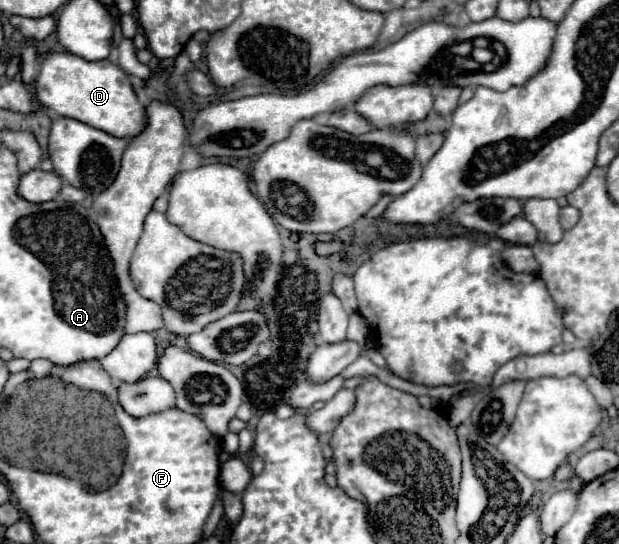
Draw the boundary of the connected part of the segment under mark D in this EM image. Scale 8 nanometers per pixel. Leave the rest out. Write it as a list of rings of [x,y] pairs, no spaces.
[[[51,52],[41,58],[35,96],[53,114],[83,120],[117,138],[137,136],[145,126],[145,108],[137,100],[127,72],[109,60],[87,62],[69,52]]]

